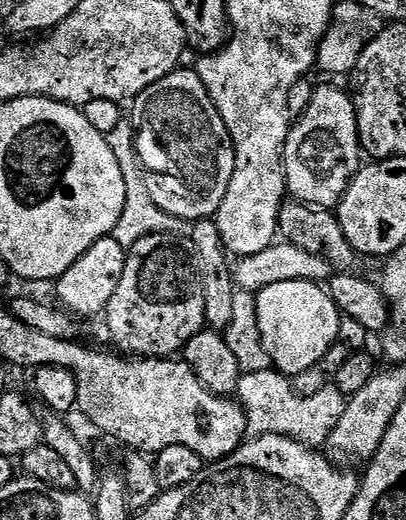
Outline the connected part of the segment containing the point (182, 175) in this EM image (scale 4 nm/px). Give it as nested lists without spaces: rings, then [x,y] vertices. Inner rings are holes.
[[[179,66],[160,78],[160,82],[148,86],[142,92],[140,103],[142,120],[166,151],[166,164],[170,167],[166,189],[154,196],[156,206],[164,214],[197,222],[217,217],[220,202],[228,194],[228,182],[232,182],[234,173],[234,143],[204,82],[193,67],[186,67]]]

